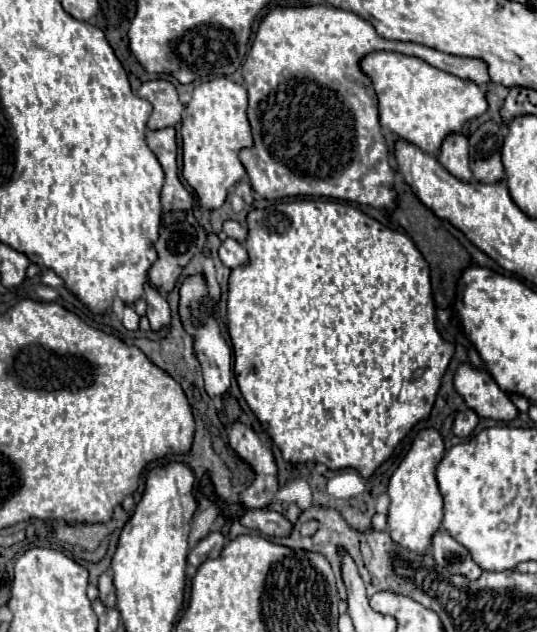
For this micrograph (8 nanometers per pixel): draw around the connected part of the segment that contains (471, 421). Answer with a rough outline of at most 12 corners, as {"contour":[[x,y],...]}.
{"contour":[[461,409],[455,415],[453,433],[469,437],[477,427],[479,417],[471,409]]}

